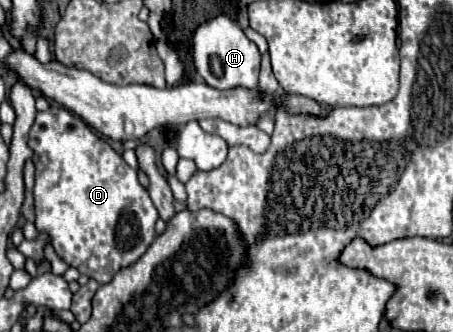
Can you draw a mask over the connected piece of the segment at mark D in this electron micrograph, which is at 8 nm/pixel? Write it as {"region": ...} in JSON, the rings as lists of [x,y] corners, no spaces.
{"region":[[[57,105],[37,113],[29,133],[29,147],[33,149],[35,163],[37,231],[49,235],[53,249],[69,267],[75,267],[101,285],[109,283],[121,267],[135,263],[155,239],[155,221],[159,215],[149,193],[141,187],[137,171],[133,171],[123,157],[77,115]]]}

